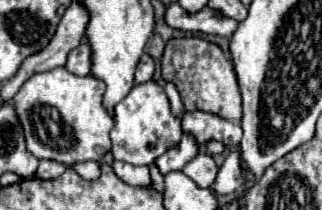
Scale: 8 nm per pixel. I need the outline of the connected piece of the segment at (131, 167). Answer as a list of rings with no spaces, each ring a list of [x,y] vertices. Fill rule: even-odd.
[[[115,160],[113,170],[129,186],[149,186],[151,184],[147,166],[135,166],[135,164],[129,164],[129,162],[117,162]]]

